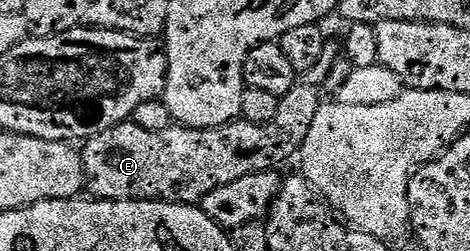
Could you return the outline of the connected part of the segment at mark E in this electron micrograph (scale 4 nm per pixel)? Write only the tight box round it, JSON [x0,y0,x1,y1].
[80,42,337,205]

